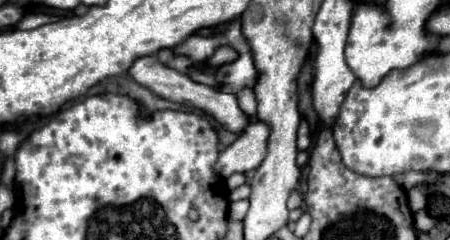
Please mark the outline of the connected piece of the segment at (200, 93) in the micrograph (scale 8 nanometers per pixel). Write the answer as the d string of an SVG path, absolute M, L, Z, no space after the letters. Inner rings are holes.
M141 56L133 62L133 66L129 68L129 74L133 76L135 82L139 82L141 86L145 86L147 90L151 90L153 94L165 98L165 100L171 100L171 102L181 102L181 104L187 104L191 108L201 108L205 110L207 114L211 114L223 128L231 130L231 132L243 132L245 126L249 124L247 120L247 114L239 108L237 104L237 98L233 94L227 94L227 92L221 92L217 88L211 88L211 86L205 86L205 84L199 84L199 82L193 82L189 76L165 66L163 62L157 60L157 56Z

